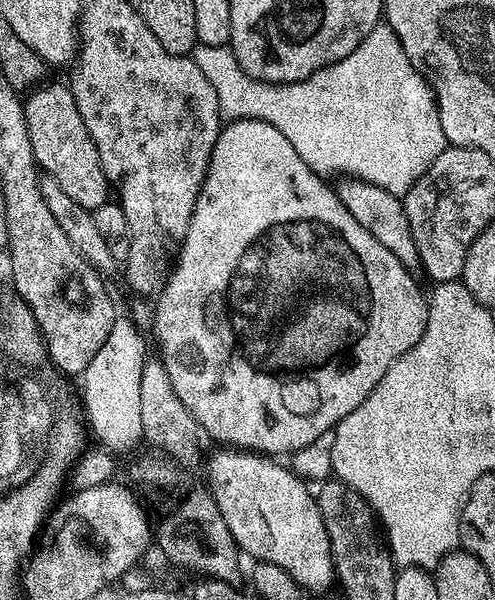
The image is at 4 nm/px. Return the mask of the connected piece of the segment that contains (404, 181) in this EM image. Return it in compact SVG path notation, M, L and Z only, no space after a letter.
M380 24L376 28L372 28L368 32L368 36L364 36L362 43L352 52L348 52L348 56L344 56L344 60L340 60L331 66L320 68L315 74L299 82L265 82L264 80L256 80L252 76L248 76L244 72L244 68L240 68L233 50L229 46L197 45L192 51L192 57L195 64L200 68L200 72L204 72L204 76L208 76L212 88L216 88L218 113L223 119L255 118L256 120L264 120L268 124L272 124L272 128L277 128L278 131L284 132L284 137L287 138L288 144L292 144L292 148L296 148L296 152L300 152L300 160L304 160L304 164L308 164L316 173L323 176L330 176L330 173L335 170L335 175L360 178L365 182L376 184L388 192L402 196L405 195L407 190L412 188L412 184L416 184L416 180L420 180L420 176L424 176L424 172L428 172L428 168L434 163L436 156L440 156L440 152L444 152L448 145L444 136L444 128L440 126L440 112L438 111L438 100L434 97L434 87L430 85L426 75L412 64L412 60L408 60L404 48L391 26Z

